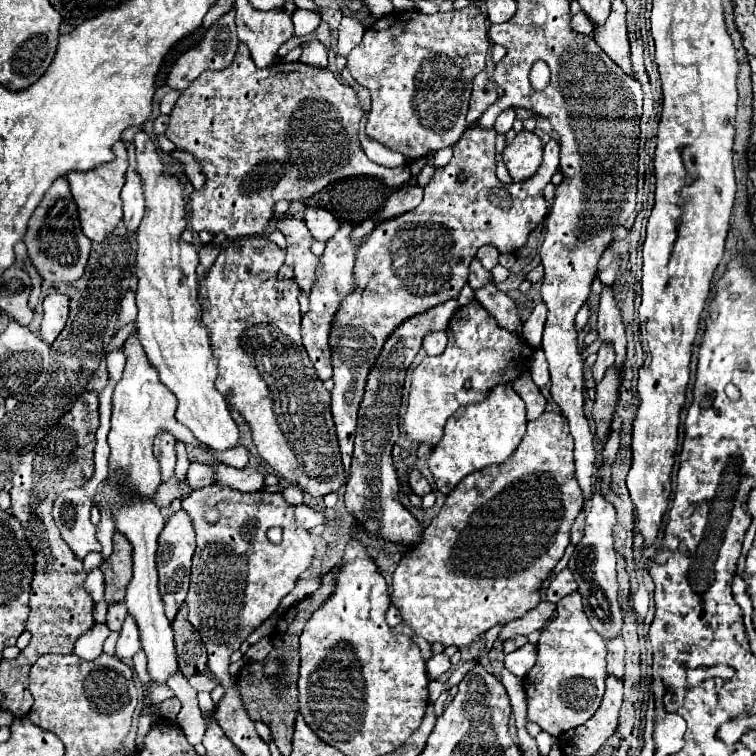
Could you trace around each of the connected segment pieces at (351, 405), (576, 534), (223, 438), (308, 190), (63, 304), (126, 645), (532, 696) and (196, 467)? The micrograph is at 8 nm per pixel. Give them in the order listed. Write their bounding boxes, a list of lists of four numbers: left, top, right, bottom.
[[330,123,560,475],[570,511,586,543],[134,131,238,451],[166,43,408,239],[40,293,70,343],[116,615,142,659],[522,593,608,737],[188,463,214,489]]

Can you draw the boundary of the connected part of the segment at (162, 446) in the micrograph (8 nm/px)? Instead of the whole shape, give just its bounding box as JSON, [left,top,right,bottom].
[154,431,176,479]

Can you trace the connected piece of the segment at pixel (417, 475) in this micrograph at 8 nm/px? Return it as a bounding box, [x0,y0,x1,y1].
[408,469,432,497]

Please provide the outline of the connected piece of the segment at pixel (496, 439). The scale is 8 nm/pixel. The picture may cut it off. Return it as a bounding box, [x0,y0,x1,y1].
[428,383,526,495]

